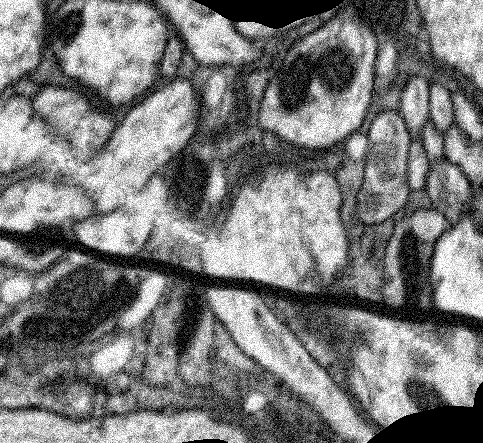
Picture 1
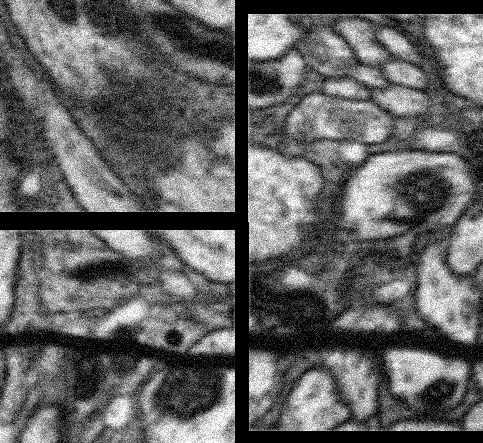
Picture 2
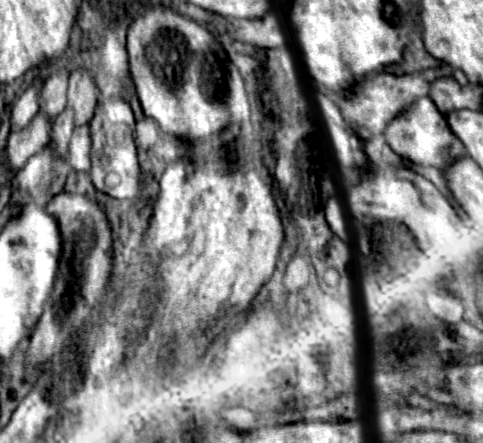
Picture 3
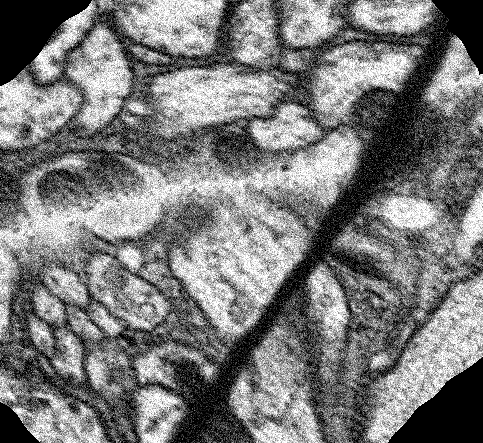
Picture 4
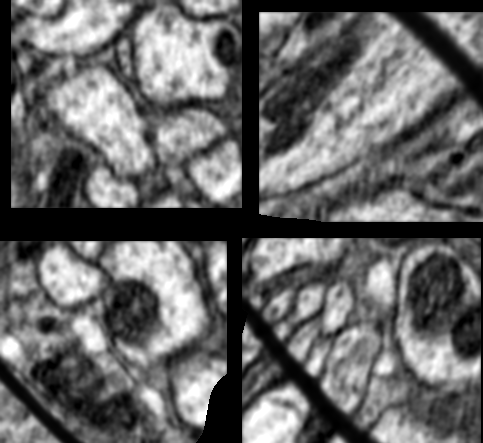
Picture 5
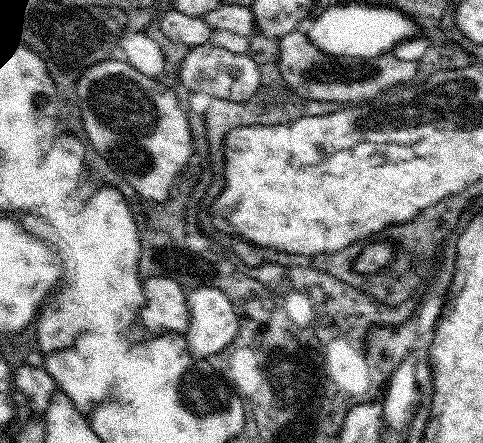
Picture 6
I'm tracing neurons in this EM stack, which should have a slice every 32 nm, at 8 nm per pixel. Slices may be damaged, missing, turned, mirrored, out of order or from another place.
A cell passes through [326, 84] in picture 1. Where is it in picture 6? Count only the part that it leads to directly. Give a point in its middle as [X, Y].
[136, 123]

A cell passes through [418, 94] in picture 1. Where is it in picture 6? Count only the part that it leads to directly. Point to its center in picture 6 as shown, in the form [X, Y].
[179, 28]

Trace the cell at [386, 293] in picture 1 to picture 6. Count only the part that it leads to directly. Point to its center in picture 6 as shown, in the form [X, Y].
[312, 73]

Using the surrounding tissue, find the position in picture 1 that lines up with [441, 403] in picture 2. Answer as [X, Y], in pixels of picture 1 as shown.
[63, 20]

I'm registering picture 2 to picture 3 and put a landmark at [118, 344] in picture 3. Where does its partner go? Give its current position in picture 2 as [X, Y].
[132, 78]

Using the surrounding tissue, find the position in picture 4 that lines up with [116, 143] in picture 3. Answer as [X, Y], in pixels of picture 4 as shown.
[120, 285]

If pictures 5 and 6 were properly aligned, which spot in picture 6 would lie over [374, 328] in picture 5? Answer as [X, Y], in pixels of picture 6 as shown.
[177, 72]

